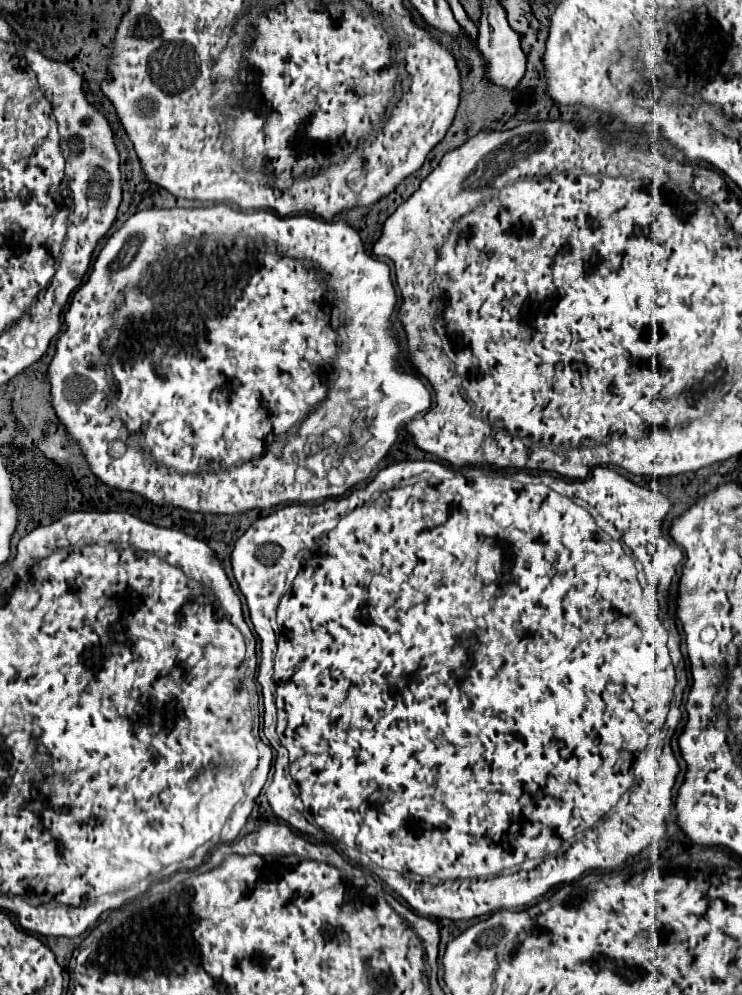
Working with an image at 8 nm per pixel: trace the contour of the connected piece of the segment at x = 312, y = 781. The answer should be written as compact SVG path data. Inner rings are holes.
M407 460L391 464L382 469L369 485L353 491L349 497L327 499L325 503L319 503L319 505L287 505L283 509L277 509L277 511L261 517L235 543L235 549L231 553L233 577L239 585L239 591L245 595L245 601L249 607L249 617L251 617L251 623L255 625L255 631L259 635L261 645L261 662L256 680L261 685L263 699L269 699L269 703L273 703L273 707L277 707L277 723L273 723L273 731L277 733L277 741L281 743L281 747L285 747L285 751L287 751L289 779L293 783L297 783L297 791L291 791L291 787L285 787L285 779L281 779L281 755L279 755L277 757L277 771L275 771L273 780L267 789L267 799L269 799L273 813L279 819L287 821L291 827L295 827L299 833L313 835L315 839L323 841L323 831L325 831L327 835L331 835L335 841L343 843L345 847L359 849L359 853L365 853L371 859L371 863L375 863L379 867L377 875L395 893L399 893L409 903L409 907L413 907L413 911L417 911L423 917L453 919L453 921L491 915L499 909L531 907L531 905L539 903L553 887L557 887L561 883L571 883L571 881L579 879L583 873L589 873L593 870L610 873L617 867L621 867L627 857L643 851L653 841L659 841L665 837L665 819L671 809L671 789L673 789L675 777L679 773L679 764L669 743L659 750L653 750L649 745L645 749L645 743L649 741L649 733L639 719L639 709L649 709L649 703L645 703L645 701L671 701L673 687L677 682L673 663L671 663L671 657L669 657L667 650L669 650L668 642L680 642L681 639L674 618L669 612L668 595L669 585L675 575L675 567L683 559L683 551L677 545L673 545L669 539L665 539L665 535L661 531L663 519L671 509L669 499L660 491L651 491L651 489L645 489L645 487L631 483L629 479L625 479L623 475L619 475L607 467L597 467L587 479L571 481L571 483L562 477L552 477L548 473L543 473L541 483L537 483L537 475L527 470L519 470L513 474L501 474L501 472L488 467L479 466L478 468L470 465L468 472L469 477L466 477L467 471L464 471L464 475L462 475L439 462L430 460ZM273 617L277 621L279 635L275 635L275 631L271 629ZM633 747L637 747L637 755L641 751L645 751L645 754L638 759L633 759Z

